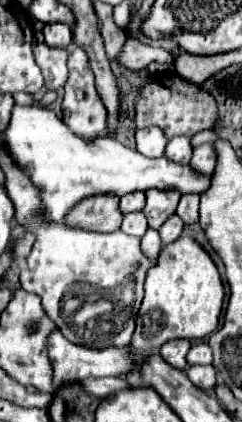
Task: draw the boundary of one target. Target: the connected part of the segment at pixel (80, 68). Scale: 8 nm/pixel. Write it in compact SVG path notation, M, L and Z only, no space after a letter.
M72 48L70 58L68 58L68 68L70 76L64 86L64 100L62 100L62 110L64 110L64 124L80 134L86 140L92 140L96 134L100 134L106 128L106 118L108 112L104 112L104 104L100 104L100 94L94 88L94 74L90 70L90 64L84 64L84 50L82 48Z

